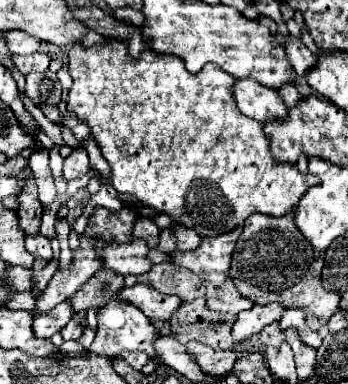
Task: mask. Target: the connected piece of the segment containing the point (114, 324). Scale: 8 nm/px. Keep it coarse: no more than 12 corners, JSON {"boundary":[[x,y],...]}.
{"boundary":[[112,297],[98,311],[90,351],[116,357],[152,347],[160,333],[140,309]]}

